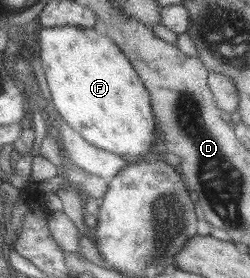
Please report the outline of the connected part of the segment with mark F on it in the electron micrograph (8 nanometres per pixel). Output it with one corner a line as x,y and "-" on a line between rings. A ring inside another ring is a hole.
75,25
41,27
36,35
37,55
42,61
53,102
62,119
86,141
100,149
134,160
147,154
158,130
151,97
131,61
112,38
108,34
98,33
94,26

